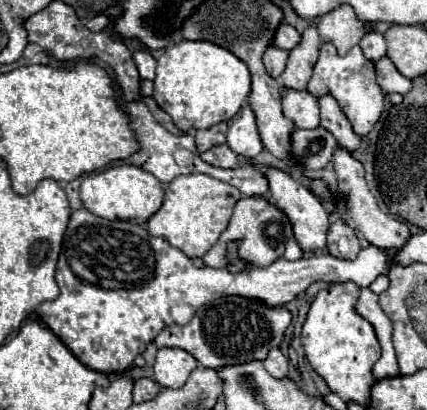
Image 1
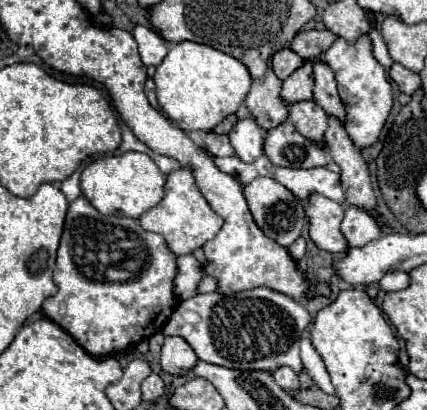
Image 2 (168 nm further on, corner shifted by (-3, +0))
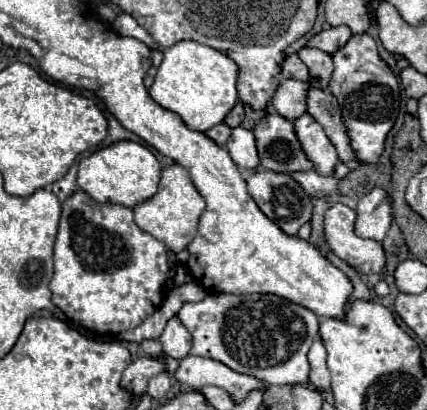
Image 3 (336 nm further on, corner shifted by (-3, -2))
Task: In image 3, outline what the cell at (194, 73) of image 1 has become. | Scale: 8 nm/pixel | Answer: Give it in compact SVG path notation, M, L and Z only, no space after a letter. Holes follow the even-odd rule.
M180 41L164 51L150 97L164 109L180 115L182 123L192 131L208 131L224 121L230 109L238 103L238 65L224 53L200 45L196 41Z

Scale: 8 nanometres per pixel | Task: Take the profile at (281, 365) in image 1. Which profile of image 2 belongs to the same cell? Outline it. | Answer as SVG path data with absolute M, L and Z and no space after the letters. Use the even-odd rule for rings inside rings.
M280 367L272 373L274 381L282 387L282 389L288 389L288 391L298 391L300 389L300 381L298 381L298 375L290 369L290 367Z

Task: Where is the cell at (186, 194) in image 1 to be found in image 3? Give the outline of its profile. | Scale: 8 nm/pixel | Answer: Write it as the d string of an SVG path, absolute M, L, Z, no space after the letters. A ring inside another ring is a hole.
M172 163L162 171L158 193L134 207L134 221L140 229L144 229L146 233L162 241L170 251L180 253L190 245L192 237L196 235L196 227L204 209L206 209L206 203L198 193L198 189L194 187L194 183L190 181L188 171L182 165Z

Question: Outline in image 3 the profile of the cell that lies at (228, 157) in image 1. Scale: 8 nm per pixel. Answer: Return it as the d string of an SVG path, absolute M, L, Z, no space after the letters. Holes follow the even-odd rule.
M222 123L222 125L216 125L216 127L208 129L206 135L208 135L214 143L218 143L218 145L226 145L226 141L228 141L228 137L230 137L230 127L226 127L226 125Z

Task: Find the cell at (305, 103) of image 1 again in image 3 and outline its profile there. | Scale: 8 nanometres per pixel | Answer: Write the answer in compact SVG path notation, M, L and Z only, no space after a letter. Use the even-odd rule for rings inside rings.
M304 113L302 117L294 119L296 135L302 143L302 149L306 151L308 159L314 163L314 169L324 175L332 175L334 167L340 163L334 145L324 133L324 127L310 115Z

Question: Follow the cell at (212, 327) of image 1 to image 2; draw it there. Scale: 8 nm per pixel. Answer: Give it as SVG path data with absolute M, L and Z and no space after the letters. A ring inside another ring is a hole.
M256 287L250 291L234 293L230 297L222 293L198 293L192 299L180 301L162 327L162 333L184 337L196 351L198 359L206 363L268 373L286 365L300 373L302 361L298 347L310 321L312 317L302 303L284 293Z

